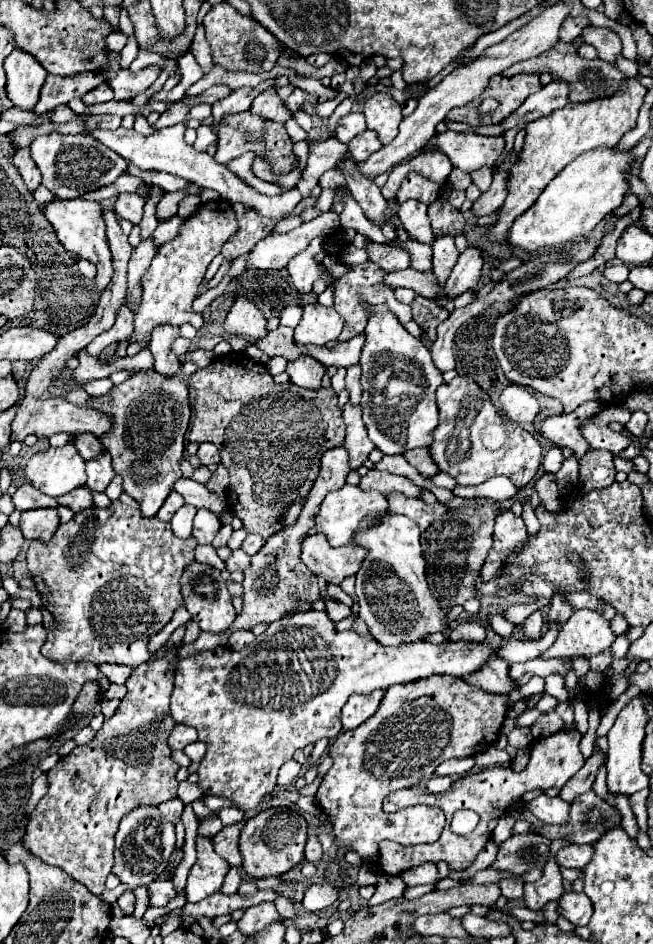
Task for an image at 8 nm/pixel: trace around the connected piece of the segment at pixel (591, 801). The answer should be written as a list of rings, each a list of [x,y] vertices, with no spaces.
[[[588,790],[580,798],[572,800],[568,824],[542,824],[538,834],[548,840],[568,836],[568,842],[572,844],[592,844],[618,822],[618,812],[610,804],[606,804],[594,790]]]

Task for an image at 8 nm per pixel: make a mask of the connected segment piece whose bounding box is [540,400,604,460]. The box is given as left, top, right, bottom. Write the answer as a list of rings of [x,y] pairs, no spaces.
[[[586,402],[580,408],[576,408],[572,414],[560,414],[560,416],[548,416],[542,422],[542,436],[546,440],[552,440],[560,448],[570,448],[574,452],[574,458],[580,460],[588,450],[590,444],[584,440],[580,426],[586,418],[598,414],[604,408],[600,402]]]

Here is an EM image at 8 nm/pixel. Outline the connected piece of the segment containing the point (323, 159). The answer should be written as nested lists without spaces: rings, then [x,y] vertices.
[[[336,138],[306,140],[306,142],[308,142],[308,162],[306,162],[306,168],[302,170],[302,178],[296,184],[296,188],[302,192],[304,198],[310,196],[318,178],[326,170],[334,168],[344,156],[350,156],[348,146],[338,142]]]

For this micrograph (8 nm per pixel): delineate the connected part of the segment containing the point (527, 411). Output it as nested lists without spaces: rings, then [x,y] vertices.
[[[508,386],[500,396],[500,406],[504,414],[516,424],[532,424],[536,416],[542,412],[536,396],[530,394],[522,386]]]

